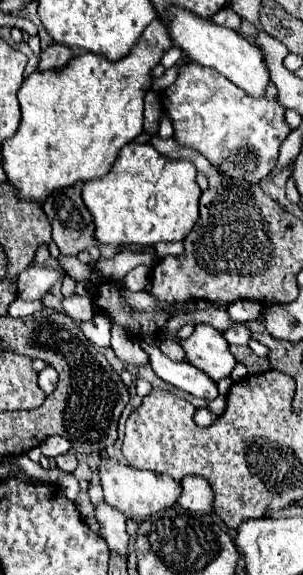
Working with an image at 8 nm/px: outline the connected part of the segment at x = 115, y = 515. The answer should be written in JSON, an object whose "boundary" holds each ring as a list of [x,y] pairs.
{"boundary":[[[101,504],[95,508],[97,512],[97,520],[101,524],[101,536],[107,542],[111,552],[119,552],[119,556],[127,558],[129,550],[127,550],[127,542],[129,542],[129,534],[125,532],[125,516],[121,512],[117,512],[115,508]]]}

